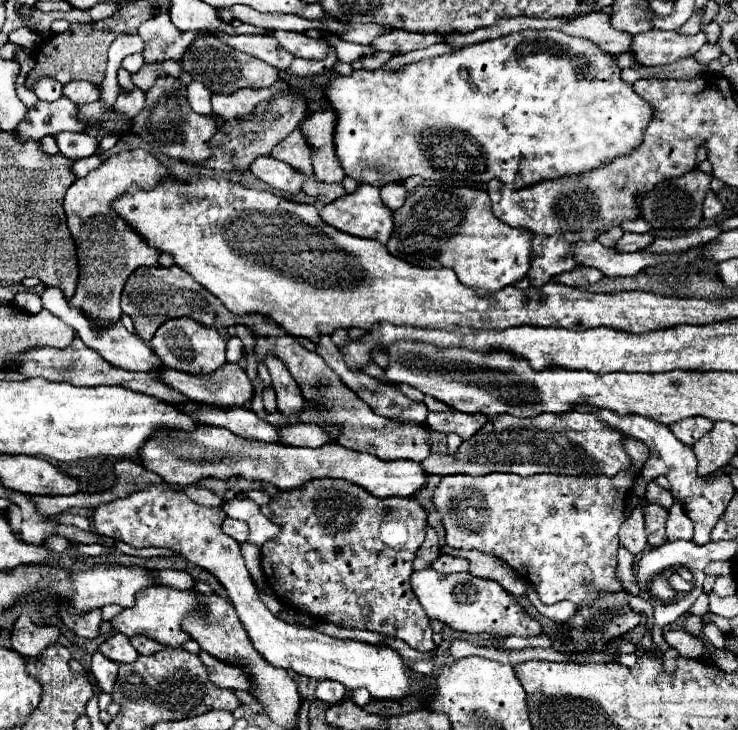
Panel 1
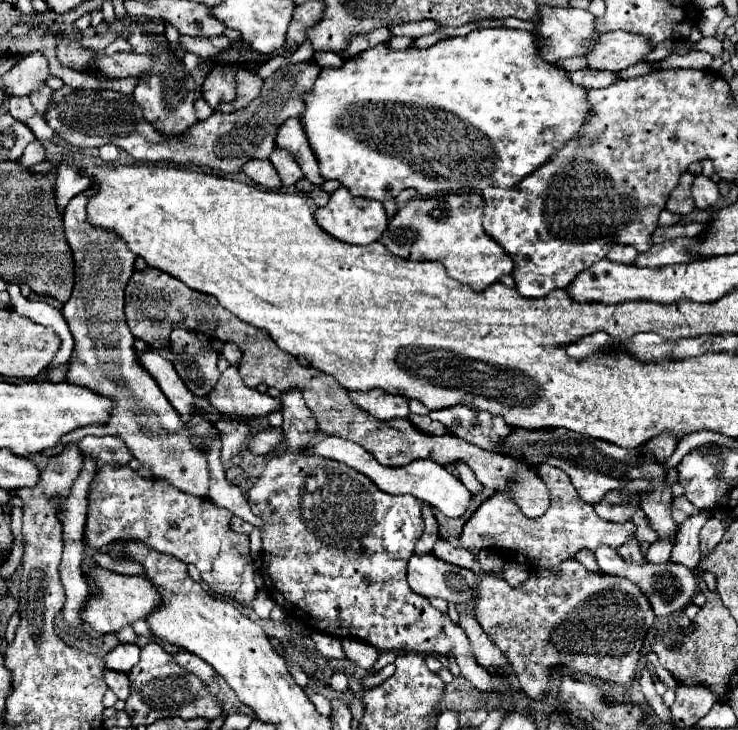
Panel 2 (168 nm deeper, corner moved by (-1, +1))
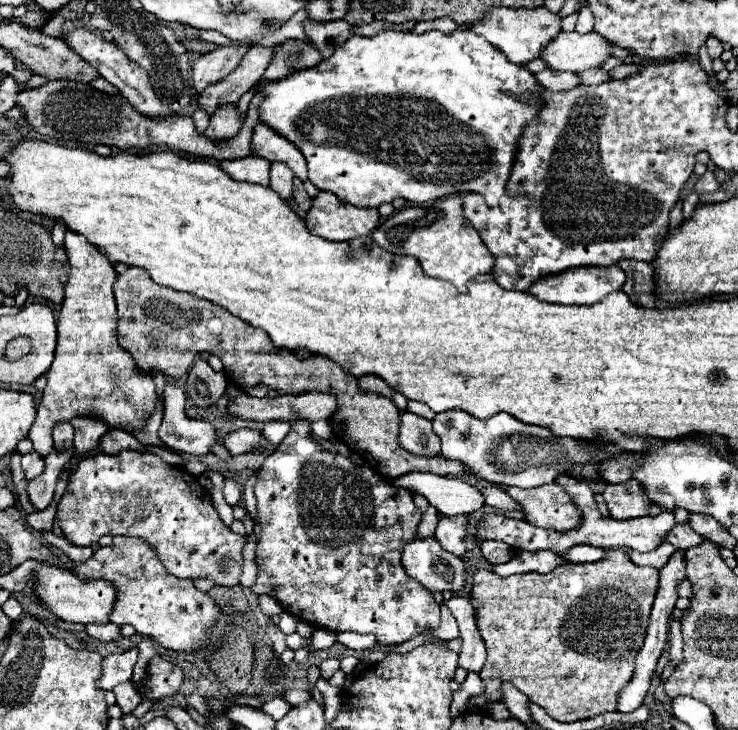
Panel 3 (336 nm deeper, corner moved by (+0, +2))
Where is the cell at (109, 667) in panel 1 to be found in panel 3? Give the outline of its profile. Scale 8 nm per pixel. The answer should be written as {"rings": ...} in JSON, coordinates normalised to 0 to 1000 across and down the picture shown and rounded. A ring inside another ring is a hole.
{"rings":[[[178,934],[159,937],[159,940],[153,942],[153,948],[156,948],[156,953],[159,953],[159,964],[161,964],[161,970],[167,973],[167,978],[178,978],[178,975],[186,970],[186,964],[194,959],[194,956],[183,948],[183,942],[180,942]]]}

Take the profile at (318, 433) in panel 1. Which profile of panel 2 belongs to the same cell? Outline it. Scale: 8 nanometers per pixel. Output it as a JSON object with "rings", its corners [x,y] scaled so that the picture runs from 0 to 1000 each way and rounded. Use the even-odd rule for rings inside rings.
{"rings":[[[363,585],[350,590],[341,599],[341,604],[336,607],[336,615],[341,615],[344,623],[358,623],[382,607],[385,607],[385,590],[379,585]]]}

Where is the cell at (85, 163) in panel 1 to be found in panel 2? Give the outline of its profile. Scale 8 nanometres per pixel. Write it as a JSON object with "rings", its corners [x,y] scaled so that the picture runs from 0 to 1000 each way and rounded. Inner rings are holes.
{"rings":[[[84,223],[79,232],[79,248],[76,248],[76,278],[81,292],[92,281],[92,275],[106,267],[108,262],[119,259],[125,245],[111,237],[111,232],[100,223]]]}

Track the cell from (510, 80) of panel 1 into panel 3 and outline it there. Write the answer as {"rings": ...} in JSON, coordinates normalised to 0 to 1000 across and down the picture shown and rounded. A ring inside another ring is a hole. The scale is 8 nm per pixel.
{"rings":[[[622,38],[614,47],[598,47],[598,44],[579,44],[579,47],[562,47],[562,44],[533,44],[522,41],[514,44],[503,52],[495,49],[476,49],[462,66],[451,71],[449,79],[435,82],[424,93],[413,93],[405,99],[397,99],[381,110],[362,110],[362,112],[348,112],[340,123],[348,129],[356,129],[354,142],[348,145],[354,156],[354,167],[359,167],[364,175],[370,175],[375,184],[389,189],[405,208],[413,214],[416,227],[419,227],[419,247],[432,258],[432,260],[449,260],[459,274],[473,277],[478,282],[492,282],[492,285],[514,285],[516,279],[533,277],[535,271],[549,271],[554,277],[581,277],[592,274],[600,268],[614,268],[614,266],[627,266],[627,263],[644,263],[657,268],[657,277],[663,282],[673,282],[679,268],[684,266],[684,252],[690,244],[690,233],[695,227],[695,216],[701,208],[701,186],[706,186],[706,178],[711,167],[720,167],[728,162],[730,151],[730,132],[717,129],[725,123],[730,115],[725,104],[706,93],[703,88],[695,88],[684,79],[679,68],[665,63],[654,49],[644,47],[636,38]],[[701,126],[714,126],[711,134],[698,137],[695,129]]]}

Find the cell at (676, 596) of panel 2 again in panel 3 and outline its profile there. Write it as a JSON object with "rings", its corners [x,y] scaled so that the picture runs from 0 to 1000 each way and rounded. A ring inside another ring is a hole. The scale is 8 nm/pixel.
{"rings":[[[782,745],[771,753],[766,753],[763,759],[757,759],[757,764],[763,764],[766,770],[776,770],[776,773],[793,773],[793,770],[809,770],[820,762],[820,753],[814,751],[804,751],[804,748],[793,748],[793,745]]]}

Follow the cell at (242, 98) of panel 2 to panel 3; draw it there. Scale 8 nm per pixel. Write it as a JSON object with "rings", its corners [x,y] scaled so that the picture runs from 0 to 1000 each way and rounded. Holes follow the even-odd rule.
{"rings":[[[305,145],[294,151],[294,156],[289,156],[283,175],[278,178],[278,186],[286,189],[289,195],[302,195],[318,189],[324,175],[327,175],[327,162],[321,145]]]}

